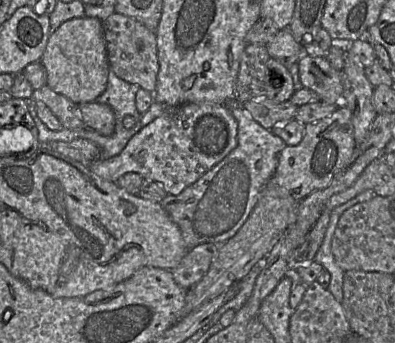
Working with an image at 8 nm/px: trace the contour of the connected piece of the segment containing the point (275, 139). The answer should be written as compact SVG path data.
M231 99L224 104L231 110L238 123L237 146L223 160L203 174L195 183L186 187L180 194L167 194L160 202L163 209L180 228L188 250L204 243L222 244L237 233L257 204L264 187L273 176L279 154L286 146L280 137L256 122L250 113L241 107L242 103L244 102Z

